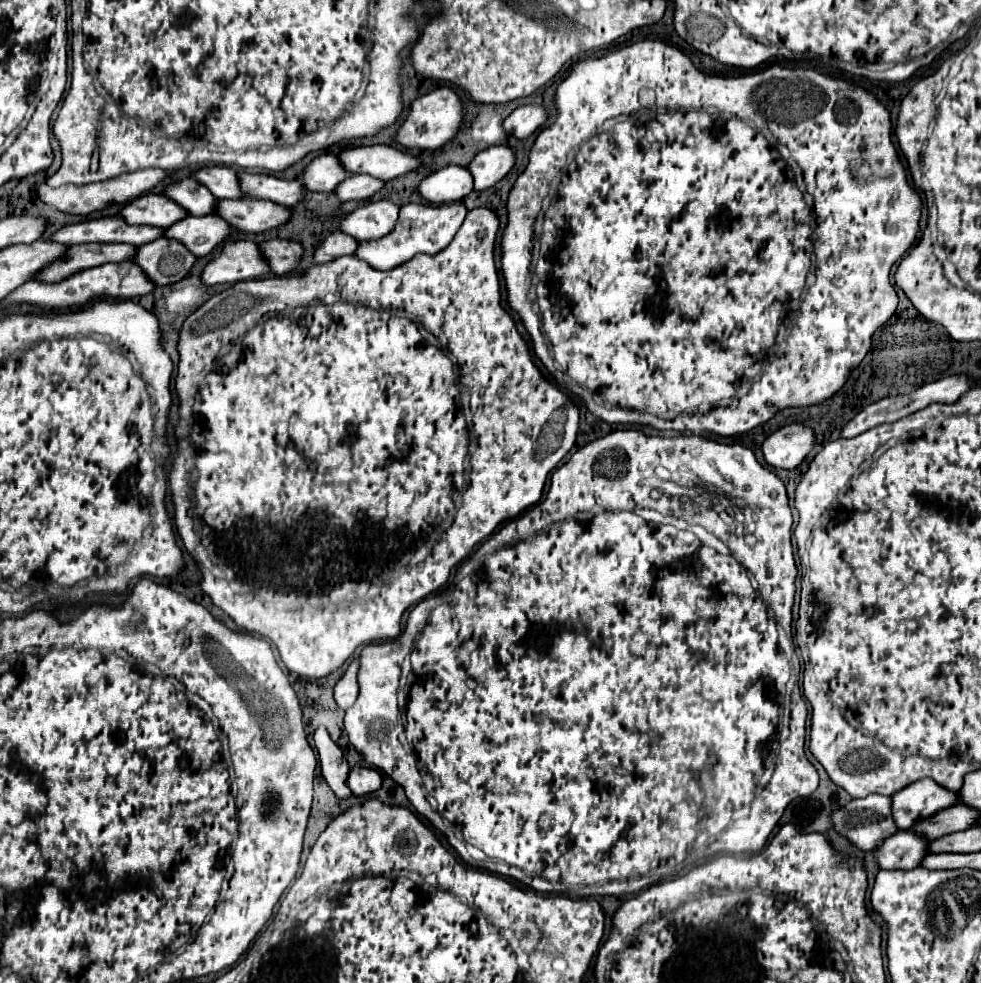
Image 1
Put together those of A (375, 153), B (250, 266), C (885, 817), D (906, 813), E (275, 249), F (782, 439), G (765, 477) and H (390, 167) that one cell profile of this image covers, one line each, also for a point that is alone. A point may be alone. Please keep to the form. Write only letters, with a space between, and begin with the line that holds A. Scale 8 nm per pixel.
A H
B
C
D
E
F
G

